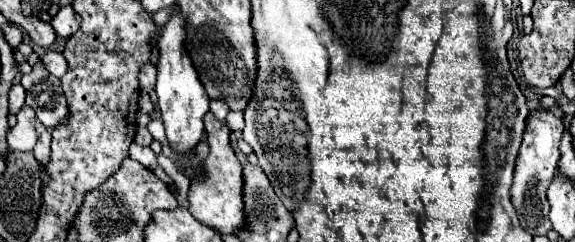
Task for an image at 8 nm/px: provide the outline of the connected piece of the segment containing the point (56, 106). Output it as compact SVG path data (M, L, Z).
M42 61L30 75L22 75L22 87L26 89L26 103L34 107L40 123L60 123L66 117L68 107L60 79L52 77L48 69L44 69Z

